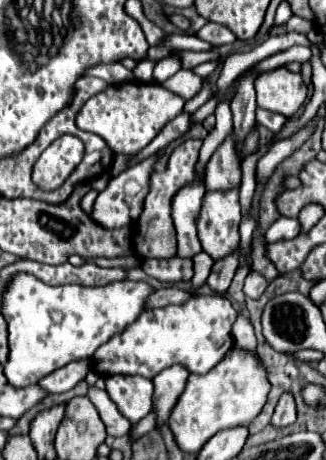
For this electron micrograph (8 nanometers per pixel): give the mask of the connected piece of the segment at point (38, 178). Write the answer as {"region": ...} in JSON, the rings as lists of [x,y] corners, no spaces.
{"region":[[[63,135],[57,143],[51,143],[49,149],[37,159],[33,167],[33,183],[45,191],[53,191],[63,185],[63,181],[73,173],[77,163],[83,159],[83,143],[73,135]]]}

